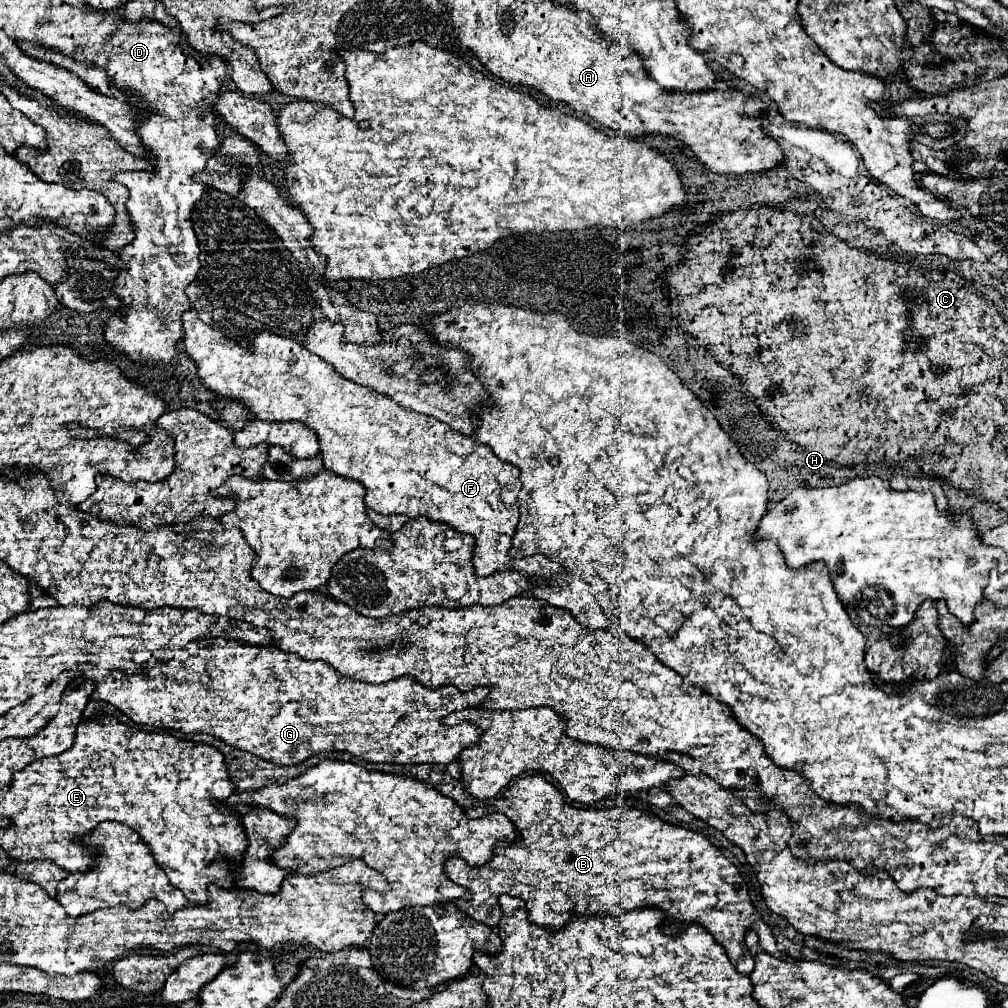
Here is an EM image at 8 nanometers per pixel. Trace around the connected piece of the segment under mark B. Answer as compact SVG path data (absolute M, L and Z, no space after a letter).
M528 775L524 779L518 779L514 785L506 787L502 791L502 797L498 797L492 803L492 809L504 813L518 827L522 835L518 847L502 845L494 849L494 859L480 869L470 867L460 857L452 857L446 863L446 875L454 883L472 891L470 901L454 900L456 907L466 915L470 915L472 919L482 921L488 927L496 927L498 897L502 893L520 897L526 903L528 919L534 925L554 931L562 929L572 915L586 915L586 917L624 915L632 909L656 907L666 913L666 921L662 923L666 935L678 937L680 927L690 923L702 925L726 949L730 961L742 975L750 975L754 971L754 959L744 945L746 931L758 933L760 947L764 951L768 951L770 955L784 957L784 953L776 949L776 939L770 927L762 921L760 913L754 909L752 899L748 895L748 885L742 879L740 871L702 833L670 825L660 817L656 817L654 813L626 805L608 807L608 809L572 807L570 803L564 801L563 795L540 775Z

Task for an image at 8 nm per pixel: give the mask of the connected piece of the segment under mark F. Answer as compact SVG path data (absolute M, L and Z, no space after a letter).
M188 311L184 315L184 339L182 345L186 353L196 361L198 375L202 385L216 395L226 395L242 401L256 419L262 421L298 421L312 429L320 443L320 455L324 459L324 467L334 471L340 477L358 481L366 489L366 505L382 515L408 515L418 517L424 515L428 519L444 521L460 533L468 533L474 537L474 553L472 565L474 575L482 575L482 571L502 571L512 569L520 571L532 583L550 585L556 573L562 573L562 567L544 555L534 555L530 563L512 563L508 555L512 537L516 533L518 523L518 493L522 483L518 479L518 467L510 463L502 463L488 445L478 443L472 437L466 437L458 431L452 431L450 425L440 423L434 417L410 411L394 403L388 395L374 393L374 389L356 385L344 377L340 377L334 367L322 361L318 355L310 353L306 347L298 345L294 339L278 337L274 333L260 333L252 337L252 345L244 351L236 339L228 337L224 329L214 329L198 319L196 311Z

